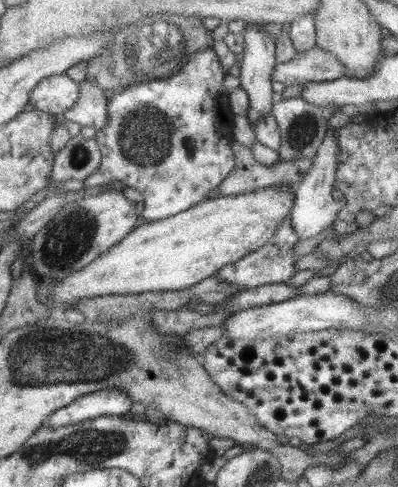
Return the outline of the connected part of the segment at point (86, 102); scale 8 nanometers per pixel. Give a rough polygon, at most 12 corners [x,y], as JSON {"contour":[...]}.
{"contour":[[91,82],[78,84],[76,103],[59,121],[100,129],[108,99]]}

